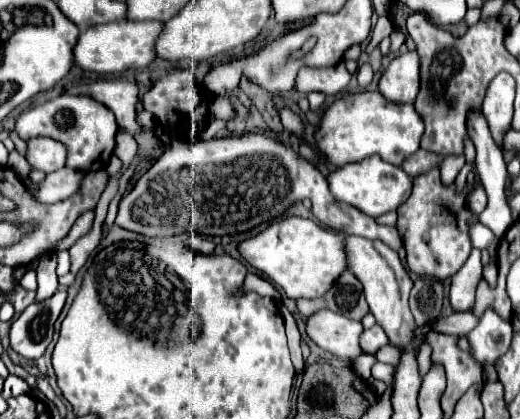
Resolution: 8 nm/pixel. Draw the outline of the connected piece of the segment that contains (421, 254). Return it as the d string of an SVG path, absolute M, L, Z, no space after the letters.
M432 169L432 171L428 171L424 175L418 175L414 179L412 195L398 209L400 219L396 223L396 229L402 235L402 241L404 241L404 247L406 247L406 253L408 253L408 257L406 257L408 259L408 269L412 273L432 275L436 279L448 279L464 265L464 261L468 259L468 255L472 251L472 245L470 245L470 239L468 239L468 215L472 215L472 211L470 211L468 201L466 201L466 195L468 195L470 189L472 189L472 183L466 185L464 193L456 193L454 185L444 187L440 183L440 171L438 169Z

